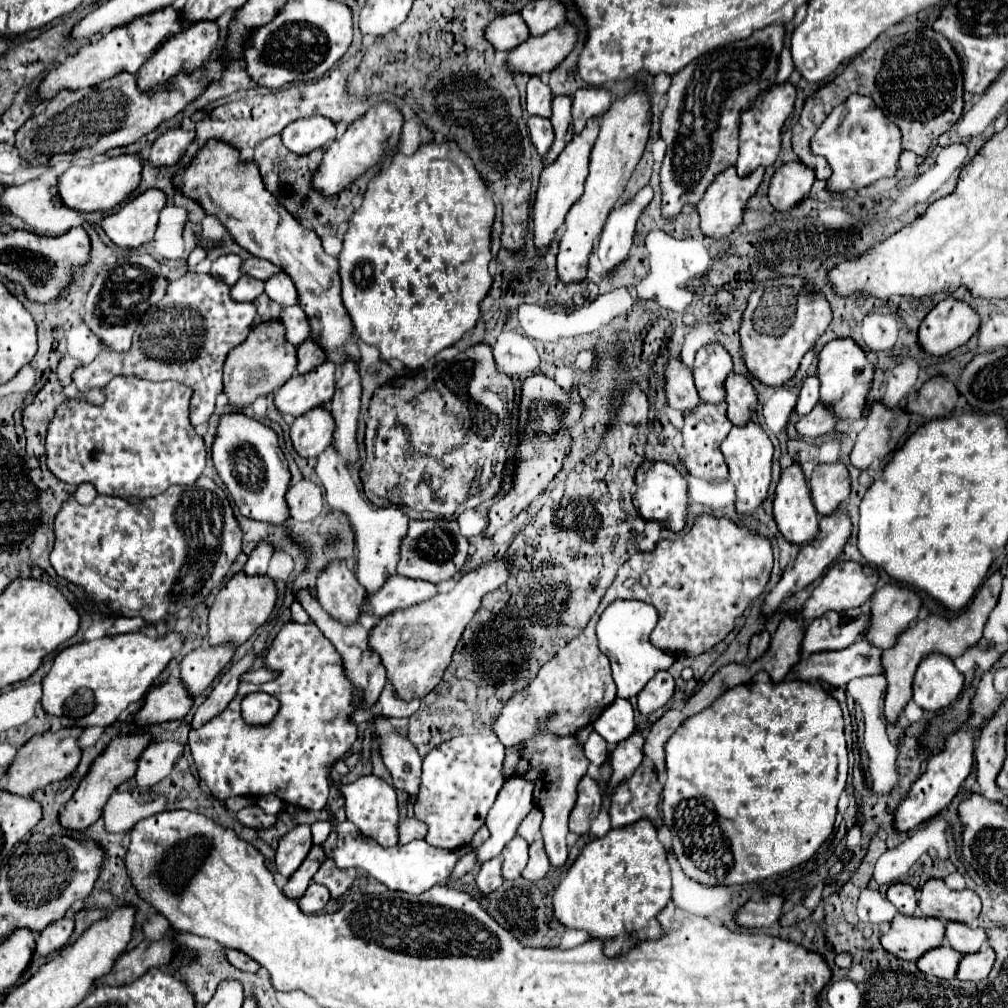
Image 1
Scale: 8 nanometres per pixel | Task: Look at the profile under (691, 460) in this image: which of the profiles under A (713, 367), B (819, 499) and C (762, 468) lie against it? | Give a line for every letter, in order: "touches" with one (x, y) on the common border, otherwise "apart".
A: touches (712, 403)
B: apart
C: touches (722, 452)

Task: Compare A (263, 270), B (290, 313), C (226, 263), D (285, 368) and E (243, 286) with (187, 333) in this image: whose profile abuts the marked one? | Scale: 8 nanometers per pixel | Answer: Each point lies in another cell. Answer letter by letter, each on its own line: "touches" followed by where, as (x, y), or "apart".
A: apart
B: apart
C: touches (221, 278)
D: touches (228, 354)
E: touches (237, 299)

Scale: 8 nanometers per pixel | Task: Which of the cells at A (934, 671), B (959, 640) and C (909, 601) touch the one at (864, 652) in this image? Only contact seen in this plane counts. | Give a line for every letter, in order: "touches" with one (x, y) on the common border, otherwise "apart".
A: apart
B: touches (881, 662)
C: touches (871, 645)

